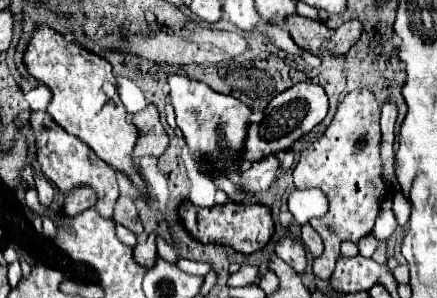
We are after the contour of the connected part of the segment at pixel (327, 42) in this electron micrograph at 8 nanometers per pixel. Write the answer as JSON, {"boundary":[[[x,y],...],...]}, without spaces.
{"boundary":[[[291,16],[283,24],[289,30],[295,44],[311,54],[321,54],[327,50],[333,56],[343,56],[361,38],[363,24],[359,20],[347,20],[339,28],[331,30],[321,22],[313,22],[303,16]]]}

